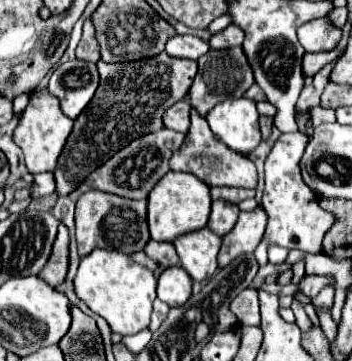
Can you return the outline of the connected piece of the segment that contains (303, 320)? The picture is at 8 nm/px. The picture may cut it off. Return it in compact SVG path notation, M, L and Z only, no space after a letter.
M296 299L292 301L292 311L294 311L294 315L296 315L296 325L298 325L302 331L310 331L310 329L312 329L312 323L310 323L308 315L304 313L304 309L296 303Z

